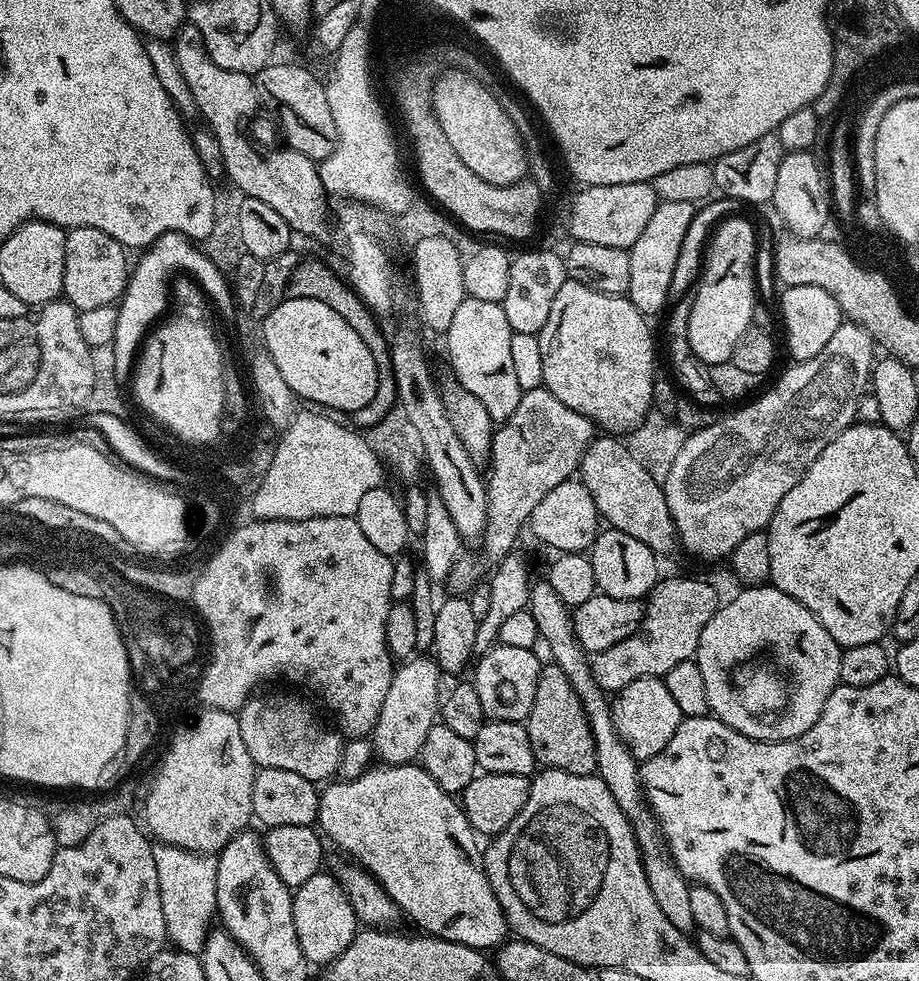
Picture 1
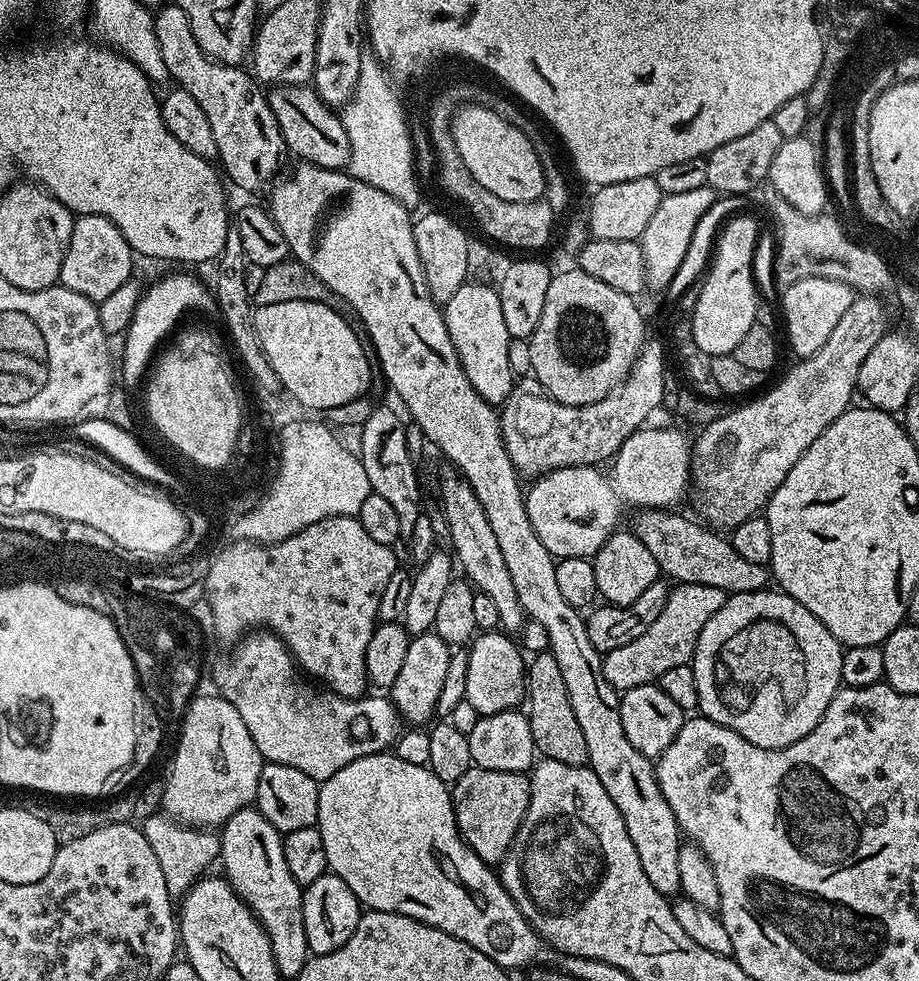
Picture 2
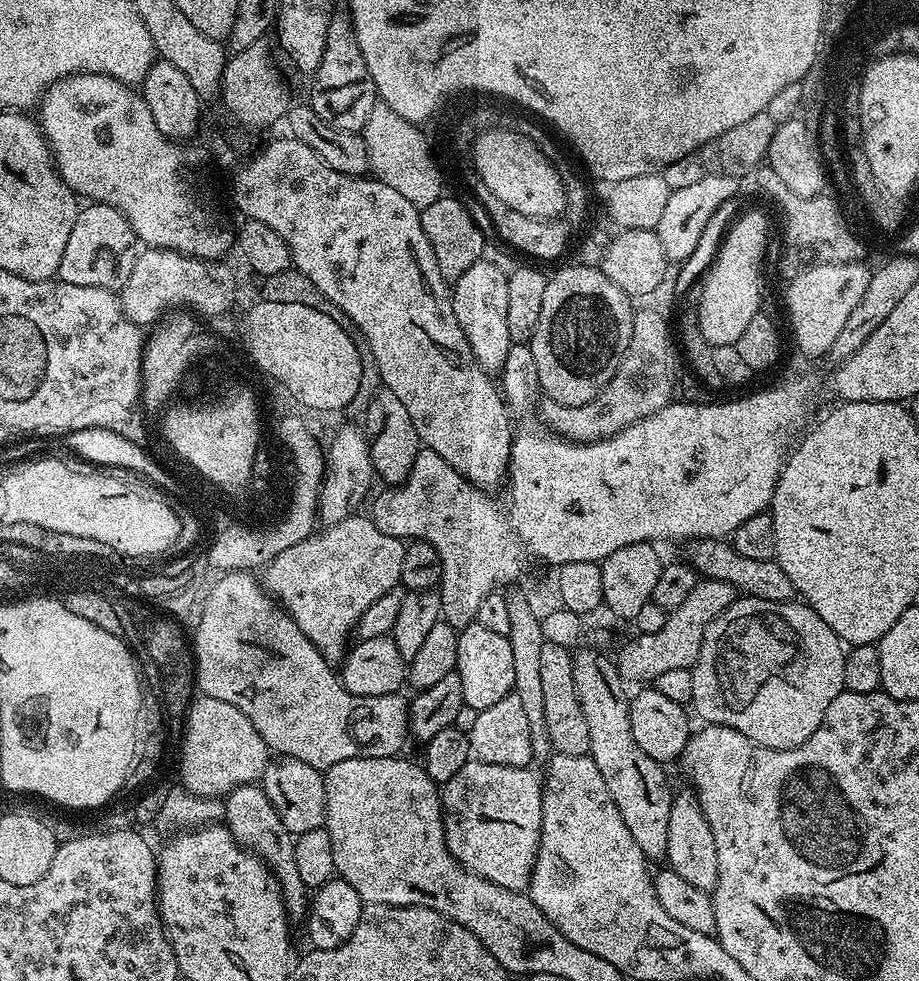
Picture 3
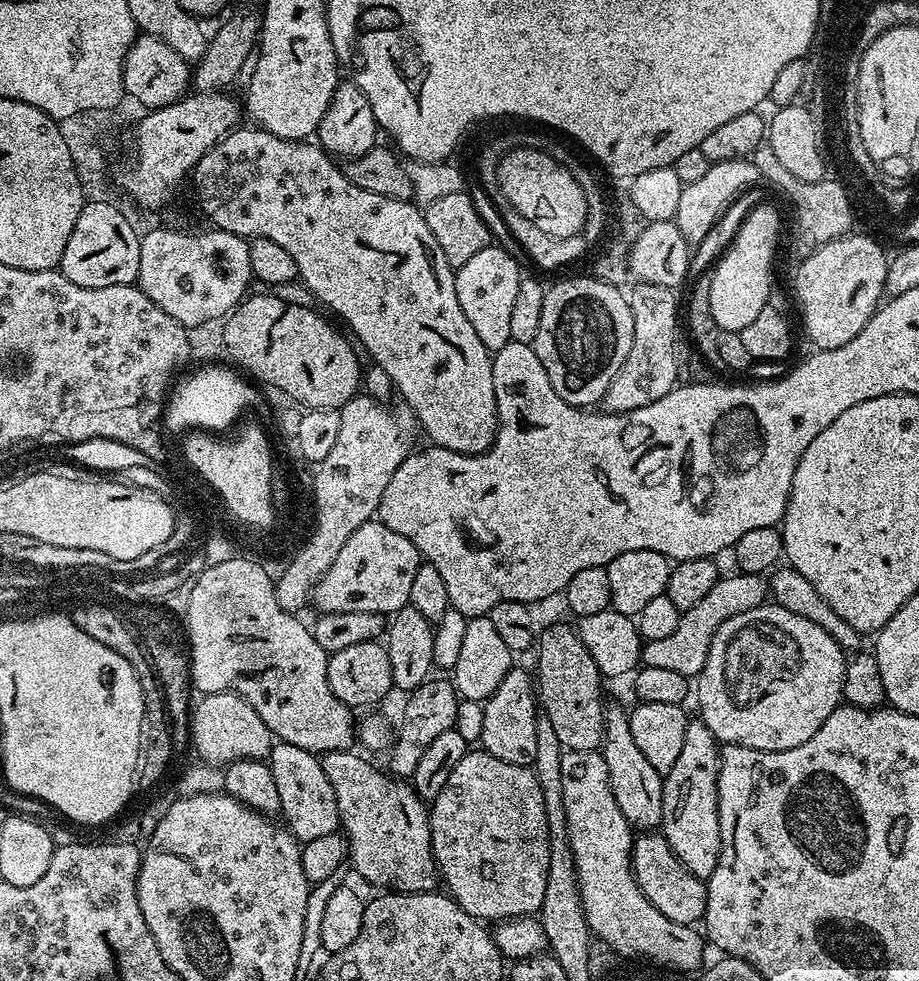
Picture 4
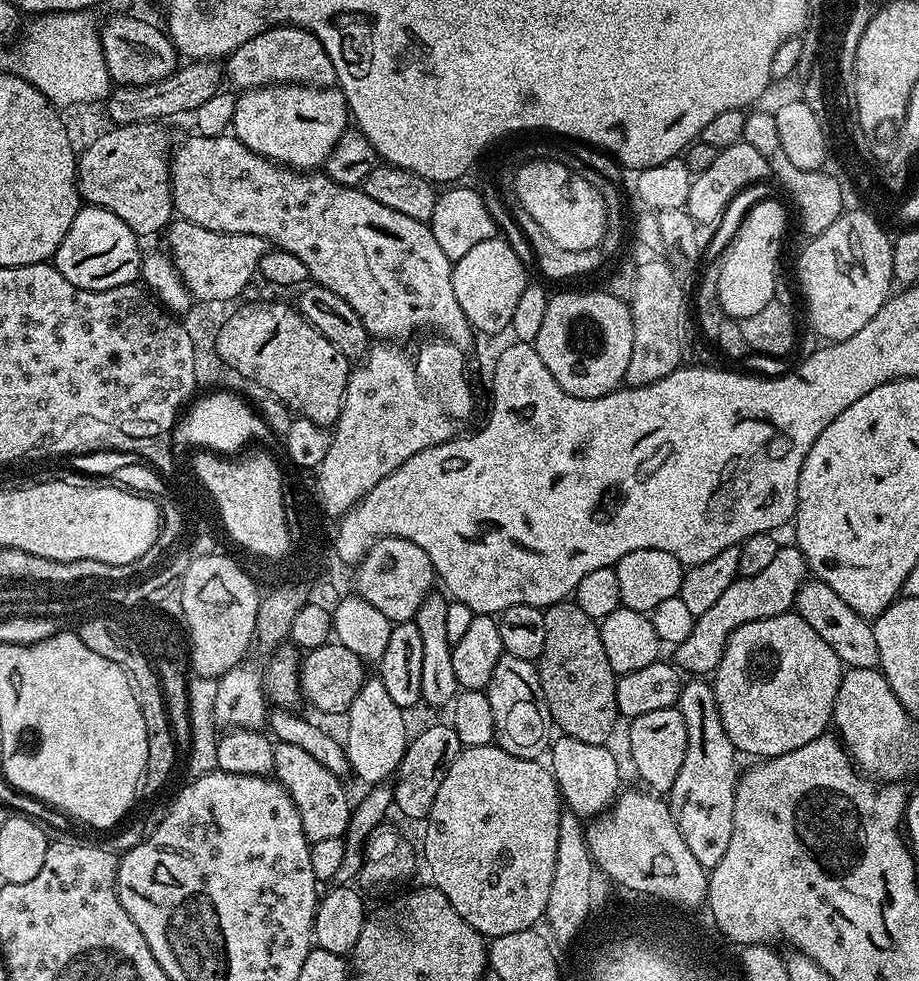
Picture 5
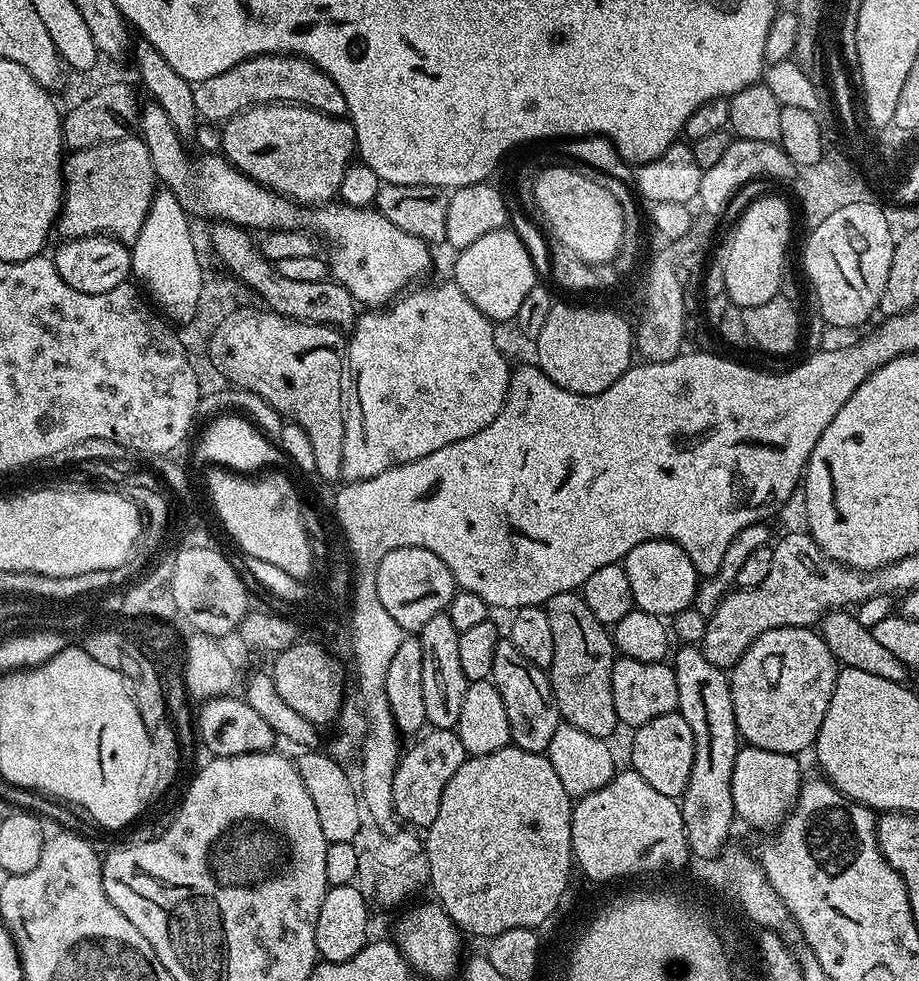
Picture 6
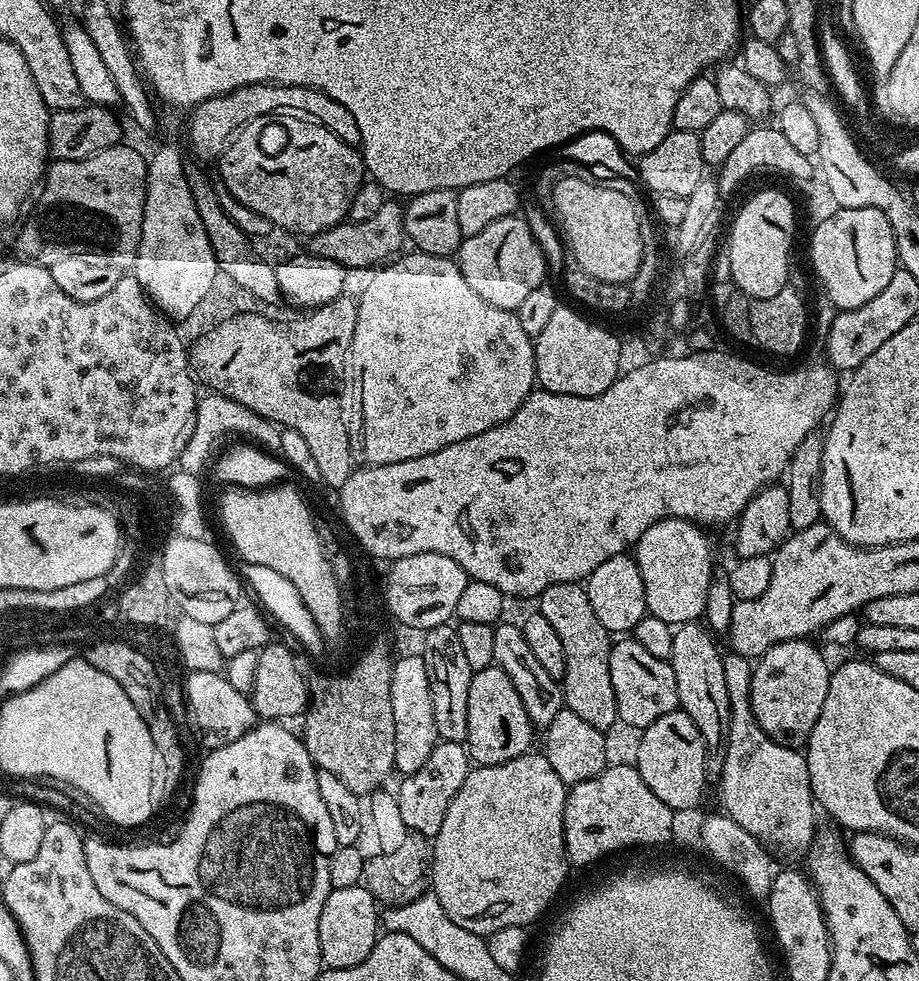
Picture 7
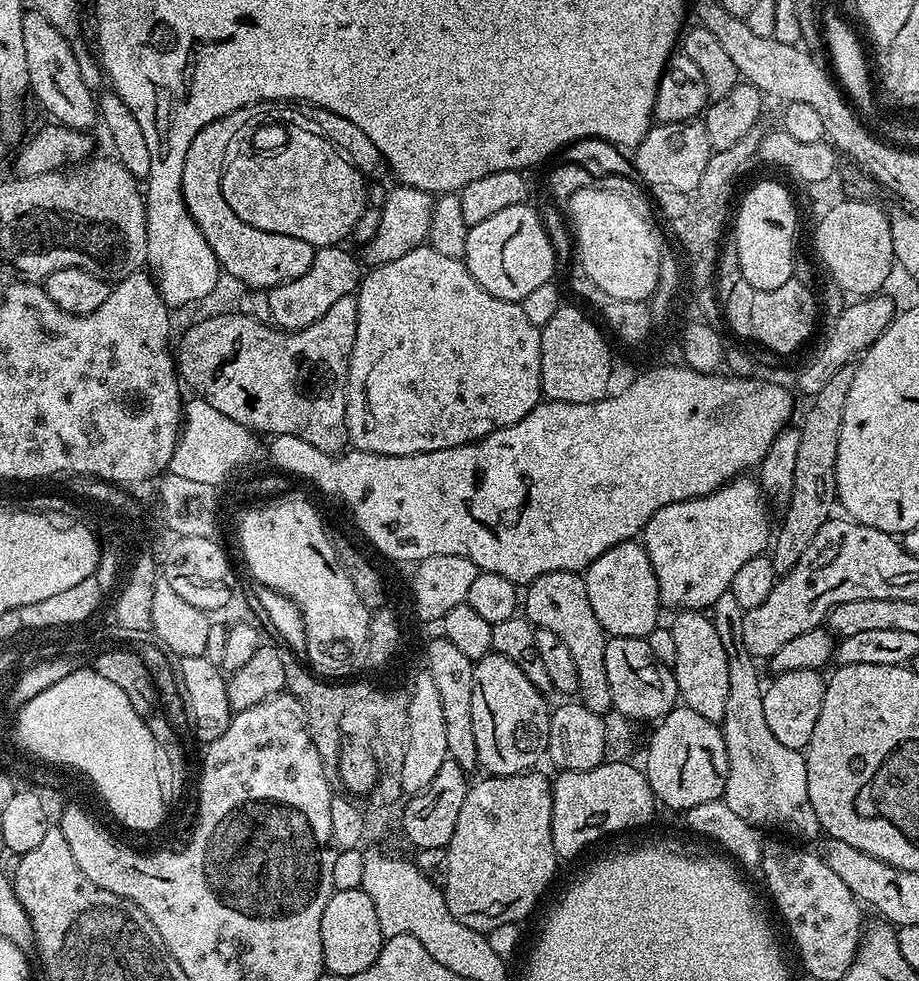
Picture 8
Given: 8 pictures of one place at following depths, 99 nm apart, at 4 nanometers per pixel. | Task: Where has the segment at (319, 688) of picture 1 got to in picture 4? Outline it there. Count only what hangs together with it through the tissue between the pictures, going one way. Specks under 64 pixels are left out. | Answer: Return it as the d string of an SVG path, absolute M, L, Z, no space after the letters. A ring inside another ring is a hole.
M370 519L346 538L345 545L316 583L314 604L320 607L321 613L394 613L409 607L410 586L421 562L420 552L410 538L394 534L379 519Z

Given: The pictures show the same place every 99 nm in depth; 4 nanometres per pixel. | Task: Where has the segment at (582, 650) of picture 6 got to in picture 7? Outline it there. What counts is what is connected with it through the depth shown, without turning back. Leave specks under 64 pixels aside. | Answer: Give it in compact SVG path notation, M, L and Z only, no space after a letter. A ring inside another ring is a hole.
M580 582L551 584L538 598L538 610L546 622L554 626L562 641L562 650L566 650L566 674L562 681L564 707L600 732L607 733L608 728L617 727L618 702L610 683L610 650L614 640L606 626L598 622L598 614L594 614L594 606L590 606L587 587Z

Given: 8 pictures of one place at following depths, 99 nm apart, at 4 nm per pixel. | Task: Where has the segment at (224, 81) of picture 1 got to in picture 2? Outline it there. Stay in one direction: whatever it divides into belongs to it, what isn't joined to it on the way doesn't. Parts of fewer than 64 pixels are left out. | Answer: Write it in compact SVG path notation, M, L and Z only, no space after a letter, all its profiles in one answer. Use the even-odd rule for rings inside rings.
M168 2L155 9L152 21L169 77L173 81L176 79L175 83L196 99L210 122L223 175L229 181L232 179L244 192L267 189L281 171L280 159L286 156L286 145L278 118L274 118L274 110L270 110L268 97L261 85L251 71L234 64L219 64L205 56L202 46L198 46L194 38L194 30L190 30L190 18L186 18L176 3Z

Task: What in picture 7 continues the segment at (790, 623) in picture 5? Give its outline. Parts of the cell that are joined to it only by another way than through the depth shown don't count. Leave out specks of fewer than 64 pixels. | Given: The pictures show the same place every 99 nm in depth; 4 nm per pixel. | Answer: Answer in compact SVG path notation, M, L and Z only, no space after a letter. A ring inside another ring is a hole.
M811 639L787 640L770 646L755 661L750 682L750 702L758 726L779 744L799 749L807 745L810 730L822 714L826 690L830 686L830 664L812 645Z

